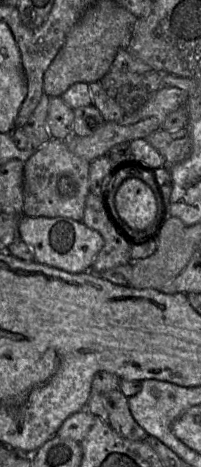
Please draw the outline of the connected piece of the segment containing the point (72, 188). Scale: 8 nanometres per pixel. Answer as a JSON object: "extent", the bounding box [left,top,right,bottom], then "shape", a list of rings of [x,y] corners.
{"extent":[23,138,90,221],"shape":[[[51,138],[45,145],[33,150],[23,168],[23,215],[82,221],[90,192],[90,163],[72,153],[63,140]]]}

